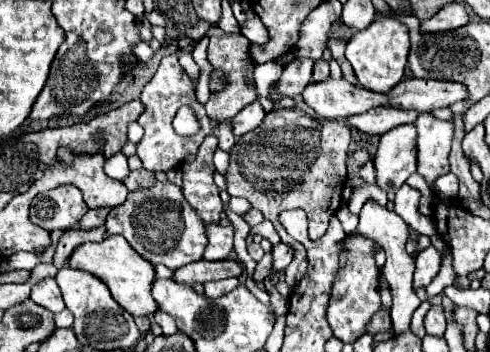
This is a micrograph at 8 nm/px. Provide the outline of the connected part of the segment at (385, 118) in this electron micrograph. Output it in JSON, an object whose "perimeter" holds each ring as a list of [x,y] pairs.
{"perimeter":[[[375,108],[357,116],[349,116],[347,122],[365,132],[365,134],[385,134],[387,130],[407,124],[407,122],[415,122],[415,118],[419,116],[419,112],[415,110],[395,110],[395,108]]]}

